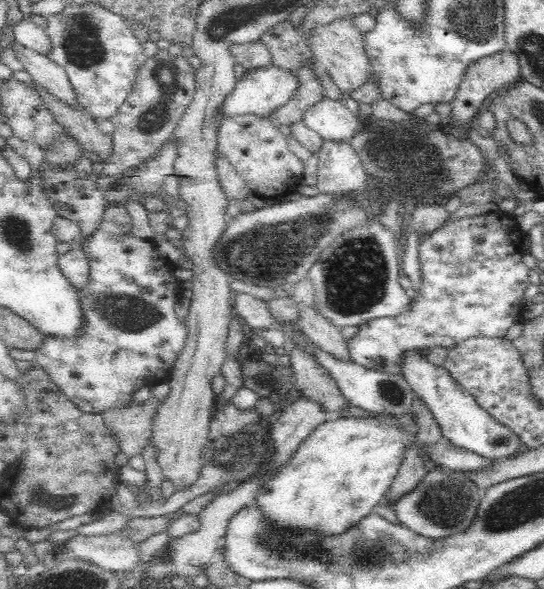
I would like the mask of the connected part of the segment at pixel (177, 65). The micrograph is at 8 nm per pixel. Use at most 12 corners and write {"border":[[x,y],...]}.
{"border":[[159,50],[110,118],[118,177],[154,158],[195,94],[189,58]]}

